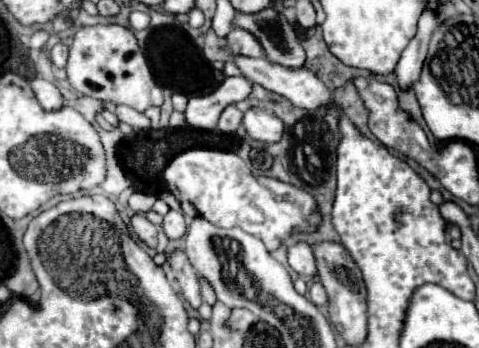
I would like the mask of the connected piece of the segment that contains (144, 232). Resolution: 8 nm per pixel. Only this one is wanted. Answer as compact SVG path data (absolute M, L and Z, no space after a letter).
M135 214L131 218L131 226L135 230L135 234L149 246L149 248L157 248L157 232L159 228L155 224L151 224L145 216L141 214Z

